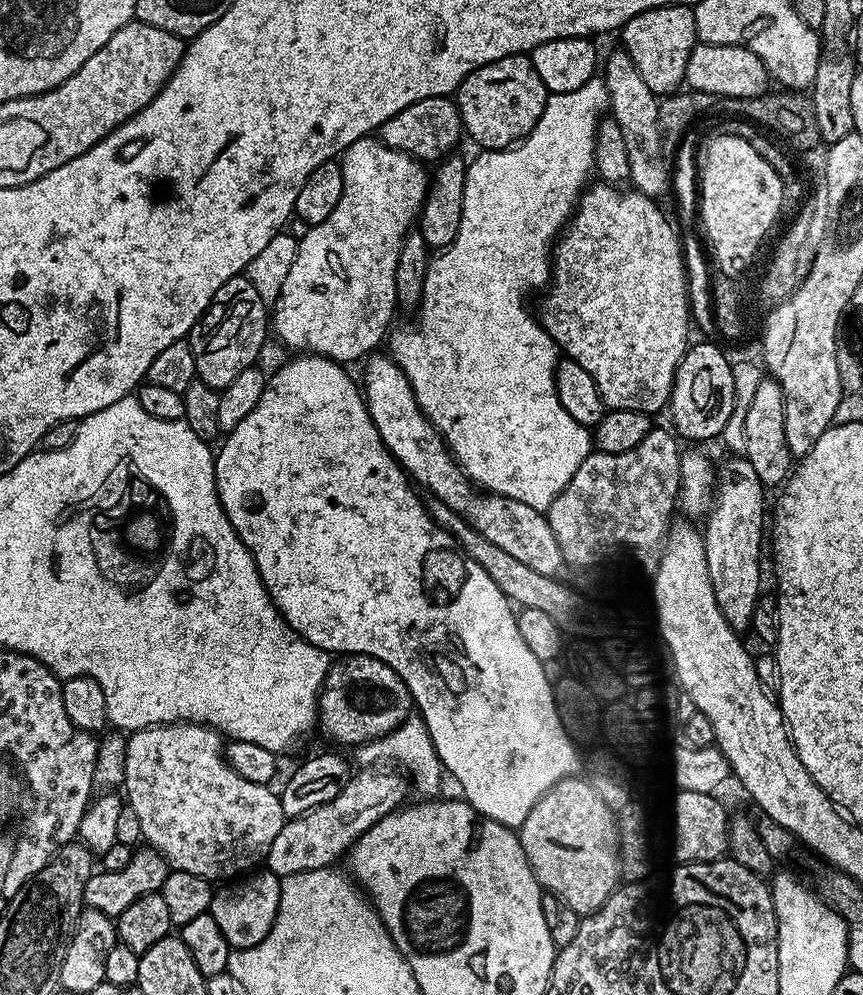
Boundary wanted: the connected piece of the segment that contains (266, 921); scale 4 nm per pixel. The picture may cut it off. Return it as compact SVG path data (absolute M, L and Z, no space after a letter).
M267 870L260 871L221 883L212 893L208 911L212 913L214 922L218 922L222 934L226 934L226 942L234 950L258 946L258 942L262 942L262 938L270 934L274 918L280 909L281 877Z

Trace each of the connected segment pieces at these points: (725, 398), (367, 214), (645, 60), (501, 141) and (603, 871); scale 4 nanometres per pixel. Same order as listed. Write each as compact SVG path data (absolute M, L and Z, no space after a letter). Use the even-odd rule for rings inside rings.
M704 342L708 344L696 344L693 343L691 347L689 347L688 351L685 352L684 357L682 358L682 362L678 366L678 370L676 371L676 377L674 378L674 382L672 383L672 398L670 401L670 412L672 408L672 424L671 427L674 429L675 435L677 437L683 438L688 442L700 442L696 440L712 440L715 438L723 437L724 427L726 426L726 421L730 418L730 410L734 410L734 402L736 401L736 391L734 390L734 374L732 373L733 361L731 359L728 360L728 356L723 352L722 349L719 348L716 344L710 344L714 342Z
M372 134L363 136L361 140L350 145L339 157L338 163L342 170L342 198L338 198L338 206L334 206L334 214L330 214L330 218L326 218L326 222L318 222L311 225L306 238L302 238L297 243L296 252L292 256L292 265L286 274L286 282L282 282L280 297L277 298L274 305L274 336L277 336L286 347L296 348L292 350L299 350L304 354L327 356L328 359L337 362L360 359L360 361L363 361L365 357L379 349L376 347L380 343L380 347L385 343L386 337L390 332L388 323L391 322L392 315L398 312L394 270L398 270L398 254L402 250L404 237L408 235L410 229L417 223L420 210L424 207L430 176L427 171L424 173L425 165L421 161L415 160L413 156L407 156L405 152L399 152L390 146L386 146Z
M670 2L661 8L651 8L642 14L634 14L619 29L618 37L623 51L638 66L638 74L657 98L673 95L685 83L686 62L698 42L696 35L696 13L684 4Z
M527 55L507 56L501 60L490 62L478 70L474 70L462 81L454 93L457 108L460 109L460 121L464 124L464 132L472 135L484 150L510 148L529 136L542 118L542 110L546 106L550 93L543 84L538 72Z
M573 774L560 780L536 802L534 808L526 814L526 822L518 829L520 845L530 862L541 889L545 893L557 896L570 910L580 917L591 916L597 912L616 891L621 883L620 875L620 835L616 830L616 812L608 808L595 788L587 780L579 780Z

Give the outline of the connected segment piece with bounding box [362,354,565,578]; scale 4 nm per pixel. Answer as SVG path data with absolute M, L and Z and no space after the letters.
M380 355L367 357L363 365L362 391L374 426L400 467L425 493L433 492L431 495L435 499L450 506L450 510L454 510L468 525L478 530L482 538L494 542L494 546L506 550L506 554L518 558L518 562L530 566L530 570L559 577L560 568L565 567L564 555L558 546L558 538L554 538L554 530L550 530L547 515L534 510L534 506L526 506L526 502L514 502L514 498L493 496L477 490L448 449L448 444L440 437L440 431L428 421L418 406L414 390L400 365L392 361L391 355Z

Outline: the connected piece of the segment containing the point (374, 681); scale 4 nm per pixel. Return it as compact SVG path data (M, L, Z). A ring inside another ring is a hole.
M344 654L328 669L324 688L320 691L318 716L322 728L340 744L359 746L392 732L404 723L413 711L412 696L406 682L386 662L373 656Z

